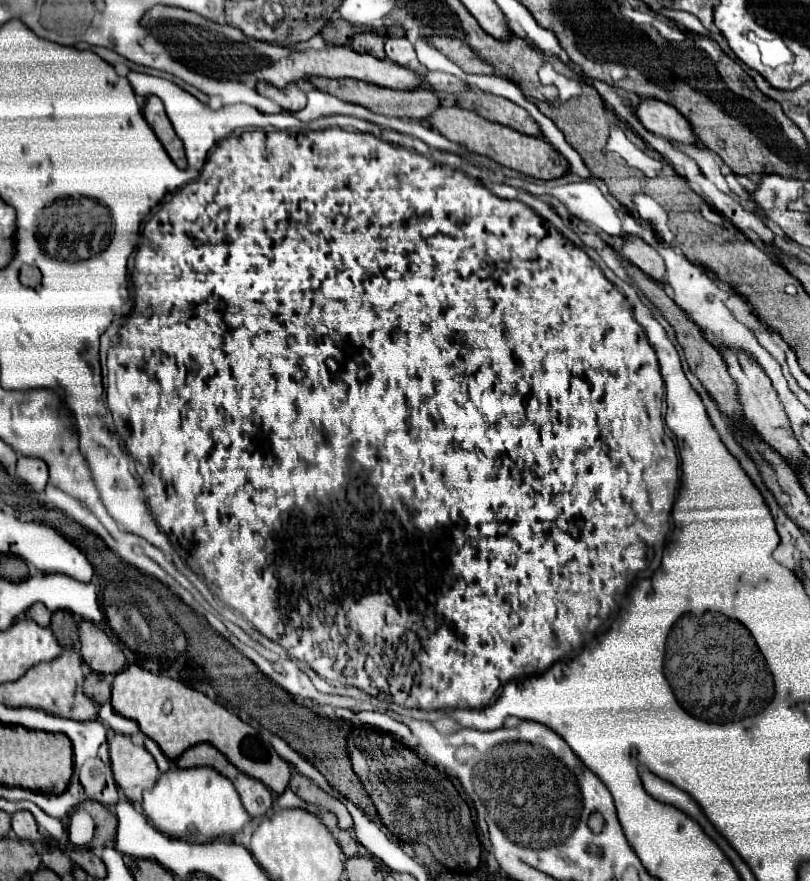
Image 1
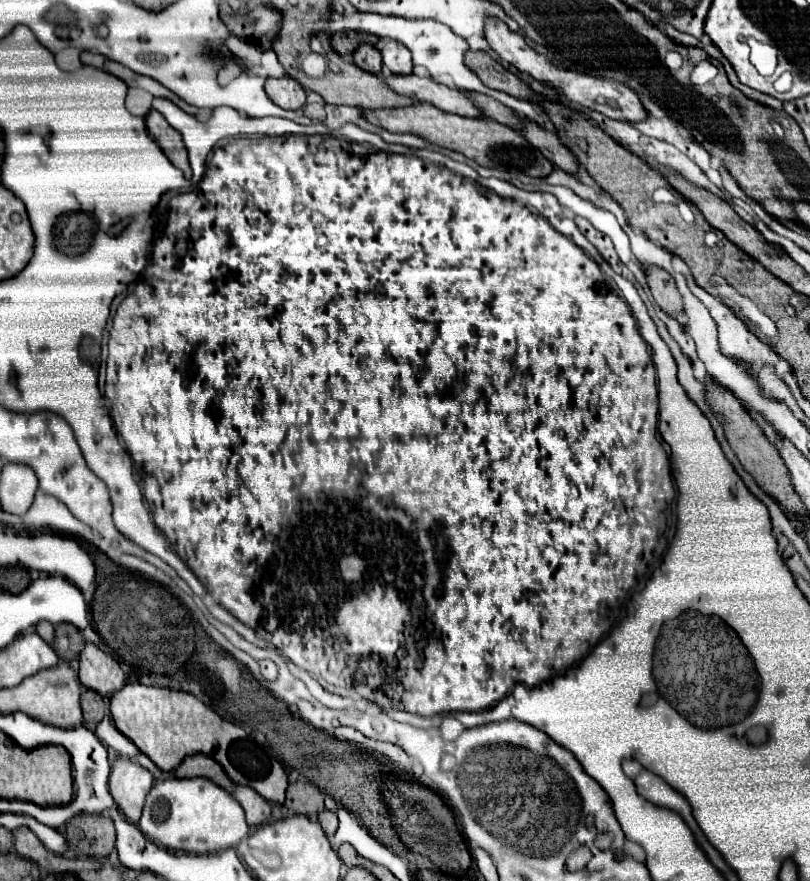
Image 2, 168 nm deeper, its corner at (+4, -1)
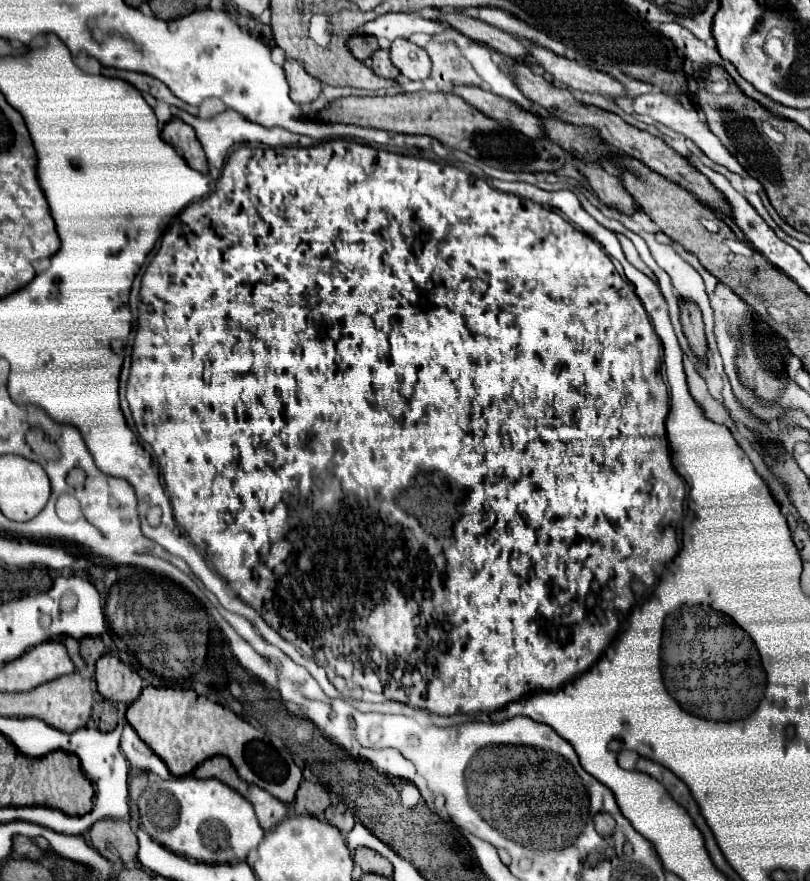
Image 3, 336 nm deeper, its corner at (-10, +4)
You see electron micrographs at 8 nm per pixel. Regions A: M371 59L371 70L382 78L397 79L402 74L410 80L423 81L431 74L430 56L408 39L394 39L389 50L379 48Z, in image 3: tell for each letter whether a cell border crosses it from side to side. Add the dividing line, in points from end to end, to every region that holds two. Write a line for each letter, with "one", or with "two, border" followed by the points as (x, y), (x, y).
A: two, border (389, 50), (389, 60), (401, 73)

